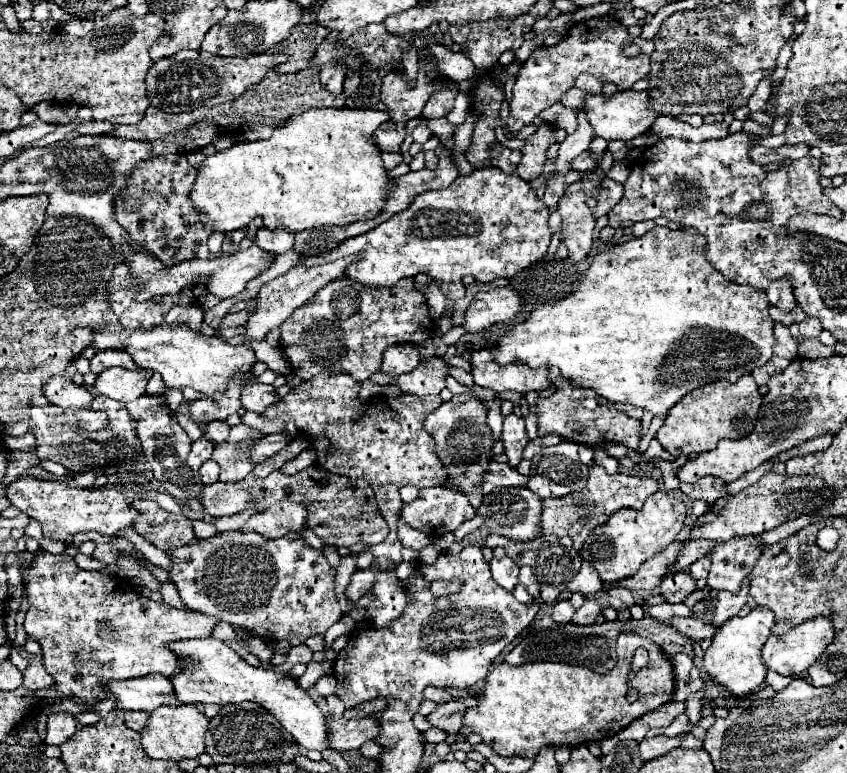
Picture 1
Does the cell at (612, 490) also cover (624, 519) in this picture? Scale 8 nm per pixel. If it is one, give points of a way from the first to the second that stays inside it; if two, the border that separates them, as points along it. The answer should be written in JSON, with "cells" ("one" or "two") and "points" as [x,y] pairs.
{"cells":"two","points":[[581,553],[583,553],[585,543],[592,530],[607,524],[612,514],[615,514],[618,510],[641,510],[644,502],[661,489]]}

